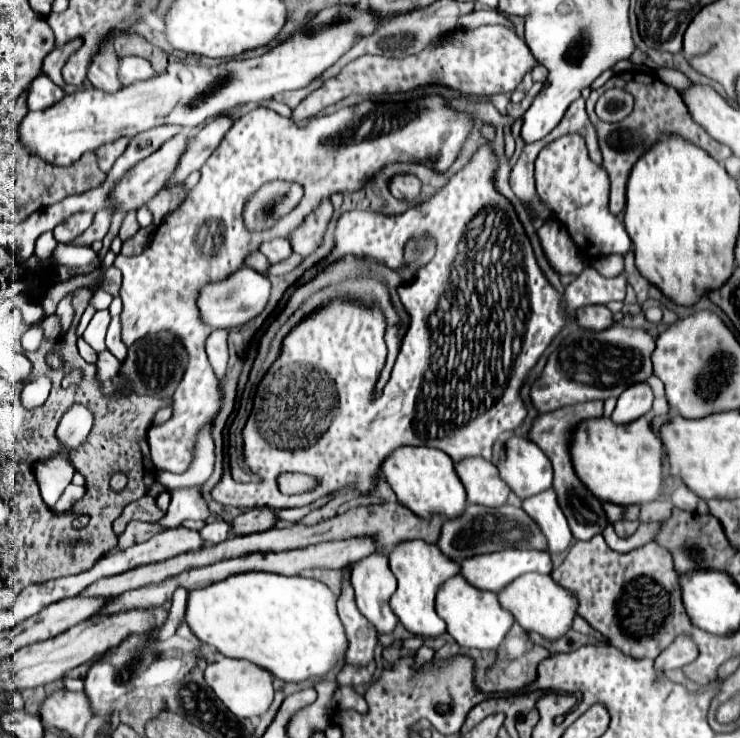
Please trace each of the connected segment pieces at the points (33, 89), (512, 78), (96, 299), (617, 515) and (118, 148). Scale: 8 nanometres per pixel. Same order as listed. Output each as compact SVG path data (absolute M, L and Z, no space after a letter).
M39 75L29 87L27 107L29 107L29 111L41 111L41 109L61 101L61 97L63 97L61 87L57 87L47 75Z
M481 25L477 29L457 29L437 47L427 47L417 55L403 59L387 59L379 55L363 55L341 69L337 77L327 79L319 89L309 93L293 111L293 121L319 115L325 107L349 97L379 97L385 93L407 93L427 85L441 85L465 95L491 95L513 91L537 65L525 41L503 25Z
M95 291L93 299L91 299L91 305L95 309L107 309L111 305L111 301L113 301L113 297L107 291Z
M603 503L603 511L609 519L609 523L617 523L617 521L623 521L625 519L625 507L623 505L615 505L615 503Z
M125 137L121 141L115 141L115 143L109 143L109 145L103 145L101 149L97 149L95 153L97 153L97 159L99 159L99 169L109 173L113 163L117 161L117 157L121 157L123 151L127 149L127 143L129 143L129 139Z

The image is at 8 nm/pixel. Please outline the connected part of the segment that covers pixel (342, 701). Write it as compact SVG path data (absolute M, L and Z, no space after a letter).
M339 687L333 695L333 703L339 709L355 709L359 713L367 713L367 703L363 695L359 695L353 687Z

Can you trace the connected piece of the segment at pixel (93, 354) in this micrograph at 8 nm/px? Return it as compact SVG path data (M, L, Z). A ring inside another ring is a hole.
M79 339L79 353L87 363L93 363L93 365L97 363L97 351L85 339Z

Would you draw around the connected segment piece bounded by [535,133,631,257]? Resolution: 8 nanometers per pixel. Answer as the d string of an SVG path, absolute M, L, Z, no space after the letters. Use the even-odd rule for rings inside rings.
M567 133L545 149L541 149L535 161L535 189L539 201L553 211L557 221L561 221L575 245L587 257L627 253L631 249L631 239L623 223L609 213L609 177L603 165L595 165L587 155L585 139L579 133Z

